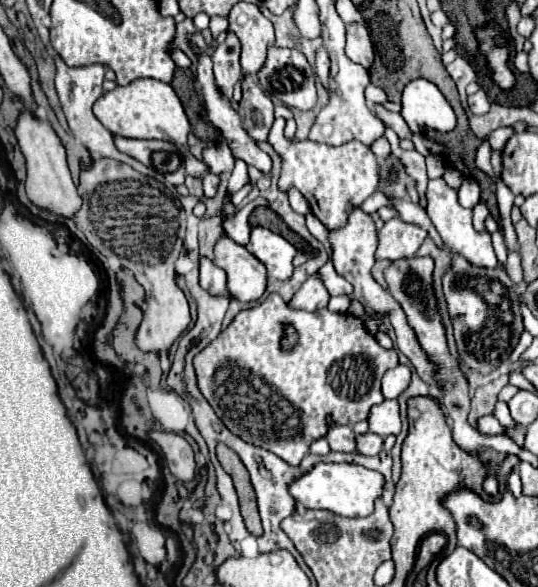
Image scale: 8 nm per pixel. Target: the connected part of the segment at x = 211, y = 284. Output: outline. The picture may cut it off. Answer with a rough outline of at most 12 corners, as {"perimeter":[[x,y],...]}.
{"perimeter":[[205,256],[199,282],[211,294],[225,294],[225,272]]}

